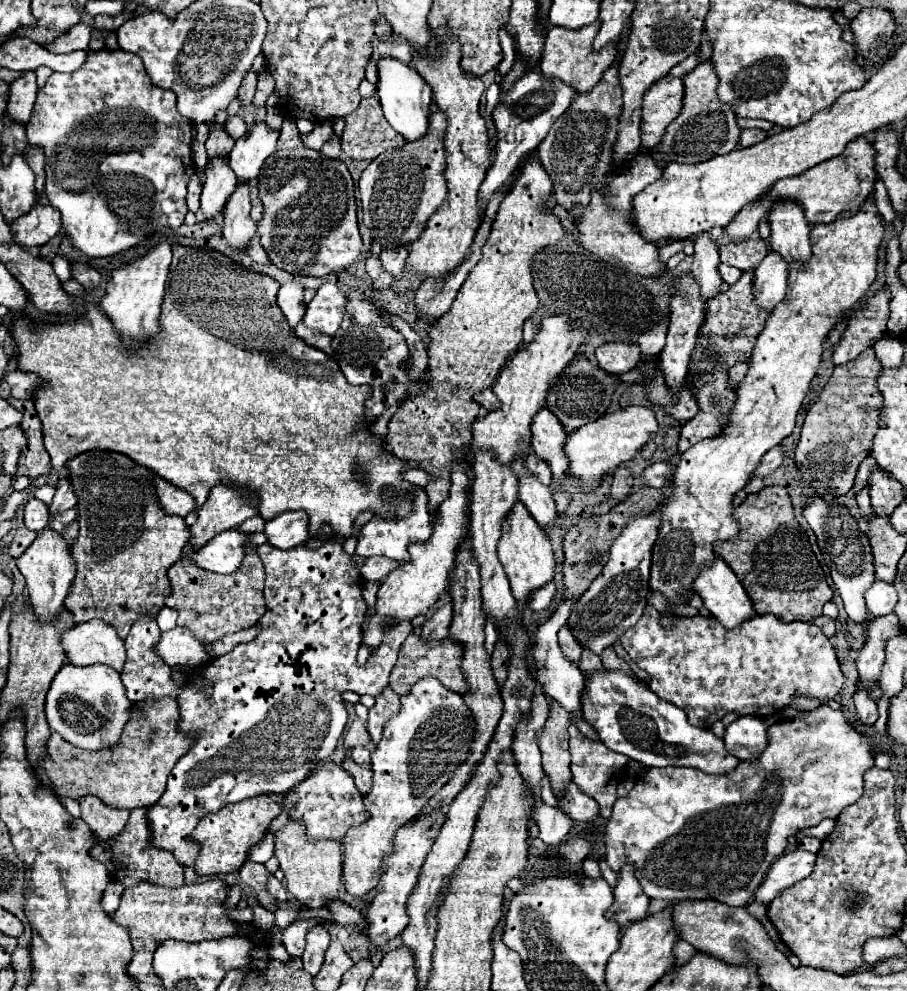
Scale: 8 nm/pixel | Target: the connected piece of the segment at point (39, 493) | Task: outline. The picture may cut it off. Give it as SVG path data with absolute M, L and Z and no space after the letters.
M42 485L42 487L36 487L36 489L34 489L34 497L40 499L42 503L50 505L52 499L54 499L54 485Z

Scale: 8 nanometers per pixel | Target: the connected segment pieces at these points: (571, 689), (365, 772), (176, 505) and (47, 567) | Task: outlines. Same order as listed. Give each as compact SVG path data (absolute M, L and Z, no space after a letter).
M562 601L560 607L554 611L554 615L544 625L540 625L532 645L532 659L534 659L534 671L536 671L536 685L542 689L542 693L560 701L560 705L564 705L564 709L572 713L572 719L582 719L580 689L584 687L584 675L578 669L578 665L574 665L570 659L564 657L556 637L556 633L560 631L560 625L564 625L570 615L570 609L572 609L572 601Z
M344 757L342 767L352 775L352 779L354 779L354 783L356 783L358 791L360 791L362 795L364 795L364 793L368 793L368 789L372 787L372 771L370 771L370 769L360 767L358 763L354 763L354 761L352 761L352 757Z
M154 475L154 489L156 489L156 497L160 501L160 507L168 513L168 515L178 515L178 517L186 517L190 511L194 511L196 499L192 499L192 495L188 495L184 489L172 485L170 481L162 479L160 475Z
M46 527L38 533L34 543L22 553L22 557L16 561L20 573L26 577L26 589L30 597L30 605L42 619L50 619L58 615L64 609L64 599L68 595L68 587L76 575L76 563L70 555L70 543L62 537L62 533L56 533L54 529Z

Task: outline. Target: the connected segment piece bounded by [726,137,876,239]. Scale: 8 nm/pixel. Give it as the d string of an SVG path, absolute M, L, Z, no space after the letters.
M858 137L848 143L848 147L842 155L828 159L828 161L804 171L802 175L794 175L794 177L776 181L776 185L772 187L768 197L764 201L756 201L756 205L752 205L752 209L744 209L744 213L740 213L740 217L736 217L736 221L732 221L732 225L728 225L726 231L732 239L750 237L754 231L758 231L758 223L768 217L770 205L778 199L798 201L804 207L806 219L812 225L814 223L830 223L842 211L854 213L862 207L862 203L874 191L874 183L876 183L876 169L874 167L876 167L876 149L870 143L870 137Z

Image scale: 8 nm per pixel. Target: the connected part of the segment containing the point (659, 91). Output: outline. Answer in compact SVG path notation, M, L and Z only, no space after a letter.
M666 75L658 79L642 97L642 145L652 147L664 135L664 129L674 121L684 97L684 85L680 77Z

